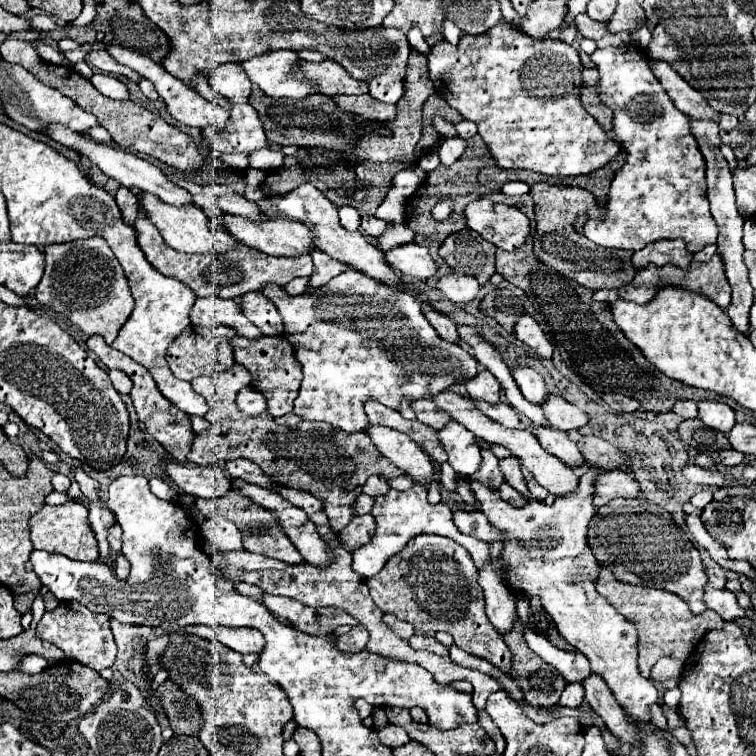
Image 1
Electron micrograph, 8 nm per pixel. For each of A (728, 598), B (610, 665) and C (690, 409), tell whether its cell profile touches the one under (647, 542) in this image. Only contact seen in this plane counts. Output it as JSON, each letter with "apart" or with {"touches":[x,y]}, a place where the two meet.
{"A":{"touches":[702,597]},"B":{"touches":[589,543]},"C":"apart"}

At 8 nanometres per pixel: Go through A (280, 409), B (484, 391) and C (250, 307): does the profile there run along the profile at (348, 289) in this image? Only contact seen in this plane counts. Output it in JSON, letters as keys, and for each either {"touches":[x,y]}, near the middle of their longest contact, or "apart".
{"A":{"touches":[299,368]},"B":{"touches":[473,377]},"C":{"touches":[275,308]}}

